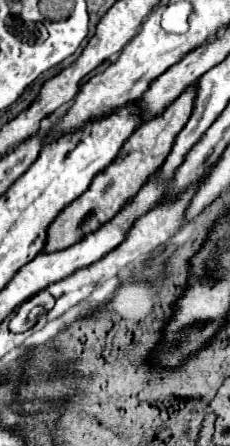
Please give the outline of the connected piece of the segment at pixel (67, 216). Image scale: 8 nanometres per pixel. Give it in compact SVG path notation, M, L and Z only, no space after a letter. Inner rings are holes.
M196 84L188 86L178 96L178 100L174 100L162 114L154 116L154 120L146 120L146 124L142 124L128 138L128 142L122 146L122 152L114 158L114 162L106 170L96 174L90 188L78 200L74 200L74 204L64 208L56 216L56 220L50 224L44 252L58 252L58 250L64 250L64 248L76 244L80 238L98 230L108 220L112 220L120 212L120 208L132 196L136 196L136 192L142 188L142 184L162 166L162 160L166 160L166 156L170 154L174 136L178 136L178 132L186 126L186 120L190 120L190 112L194 110L196 90L198 90Z

